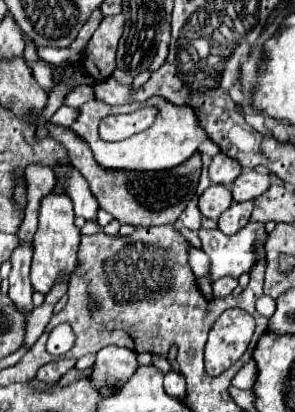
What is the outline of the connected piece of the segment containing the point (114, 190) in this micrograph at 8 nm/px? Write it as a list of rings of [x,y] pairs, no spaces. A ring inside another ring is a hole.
[[[46,120],[46,130],[48,130],[50,138],[54,138],[58,144],[62,144],[66,148],[72,166],[88,180],[90,192],[98,200],[100,208],[110,212],[122,224],[132,224],[132,226],[172,224],[184,212],[186,204],[194,196],[194,188],[198,186],[200,172],[202,172],[200,152],[196,152],[184,164],[180,164],[176,168],[170,168],[170,170],[164,170],[164,172],[162,170],[160,172],[108,170],[94,160],[94,154],[92,154],[90,146],[76,132],[72,132],[68,126],[58,126],[58,124],[52,124],[50,120]],[[154,180],[156,180],[156,190],[154,190]]]

